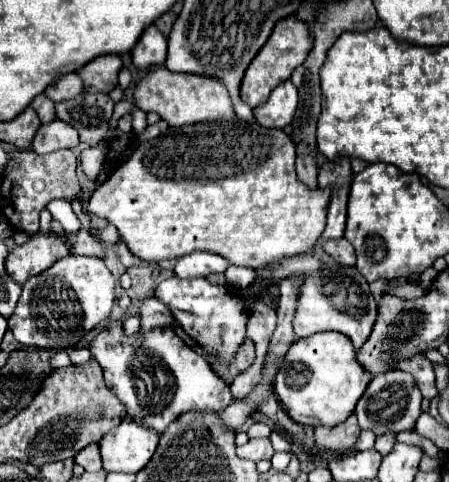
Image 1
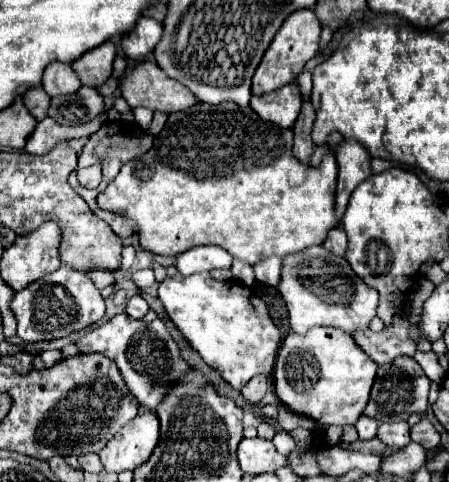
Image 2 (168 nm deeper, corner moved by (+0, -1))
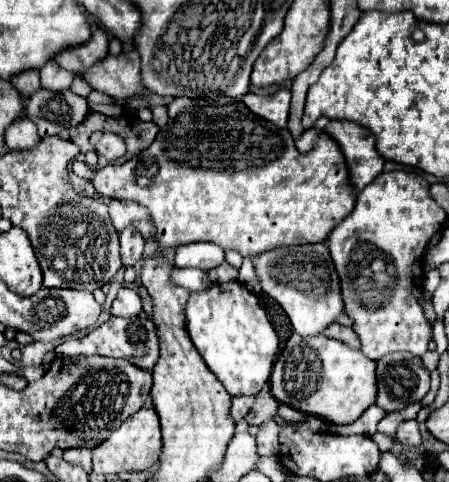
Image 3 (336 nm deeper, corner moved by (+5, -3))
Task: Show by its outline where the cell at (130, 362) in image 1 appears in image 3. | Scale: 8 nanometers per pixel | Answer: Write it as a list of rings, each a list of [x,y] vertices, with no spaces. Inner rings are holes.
[[[111,316],[107,322],[103,322],[99,328],[91,330],[83,338],[71,338],[55,348],[55,354],[59,356],[91,356],[91,354],[101,354],[101,356],[113,356],[113,358],[123,358],[131,360],[135,366],[153,370],[157,358],[159,358],[159,340],[155,332],[155,324],[149,318],[117,318]]]

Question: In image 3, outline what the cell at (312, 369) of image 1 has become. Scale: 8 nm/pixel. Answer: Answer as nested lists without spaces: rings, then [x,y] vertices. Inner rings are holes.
[[[293,334],[273,366],[271,392],[279,402],[289,404],[295,410],[319,416],[337,426],[347,426],[377,400],[375,362],[339,340],[327,336],[303,338]]]

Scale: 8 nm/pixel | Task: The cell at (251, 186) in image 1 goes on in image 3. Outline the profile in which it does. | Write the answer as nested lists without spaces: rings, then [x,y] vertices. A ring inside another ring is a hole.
[[[219,96],[215,100],[211,98],[175,98],[169,106],[169,122],[165,128],[161,128],[159,136],[155,138],[155,142],[143,150],[139,156],[127,160],[125,164],[107,164],[101,170],[91,170],[85,162],[73,162],[73,170],[77,170],[77,174],[81,178],[89,178],[95,186],[95,190],[101,196],[109,196],[109,198],[119,198],[119,200],[133,200],[145,208],[151,210],[153,216],[153,224],[157,228],[157,236],[155,240],[159,242],[161,250],[167,248],[177,248],[183,244],[191,244],[191,242],[213,242],[217,246],[221,246],[223,250],[237,250],[243,256],[257,256],[259,252],[267,252],[271,248],[279,248],[279,246],[297,246],[297,244],[315,244],[315,242],[323,242],[327,240],[329,232],[353,210],[355,200],[357,200],[357,190],[351,188],[351,180],[349,180],[349,168],[345,162],[345,156],[339,148],[339,144],[327,136],[325,132],[317,138],[317,142],[313,144],[311,152],[307,154],[299,154],[295,144],[293,144],[293,136],[287,128],[277,128],[275,124],[255,116],[241,100],[233,100],[227,96]]]

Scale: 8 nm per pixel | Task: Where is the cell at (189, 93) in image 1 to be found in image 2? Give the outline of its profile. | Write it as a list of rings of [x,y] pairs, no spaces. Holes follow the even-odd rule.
[[[144,60],[140,62],[136,68],[134,68],[132,74],[126,74],[122,80],[120,80],[120,90],[122,90],[122,96],[124,100],[130,104],[130,108],[138,108],[138,106],[144,106],[144,108],[150,108],[154,112],[164,112],[164,114],[172,114],[172,112],[182,112],[182,110],[188,110],[192,108],[194,104],[198,104],[198,98],[186,88],[182,86],[180,82],[168,78],[164,74],[164,70],[160,70],[160,66],[154,62],[154,60]]]

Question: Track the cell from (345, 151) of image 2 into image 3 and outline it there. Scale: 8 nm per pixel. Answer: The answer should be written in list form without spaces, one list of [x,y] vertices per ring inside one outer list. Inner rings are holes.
[[[331,120],[325,132],[335,138],[347,158],[351,182],[357,190],[371,184],[383,170],[383,156],[375,148],[375,136],[361,124]]]

